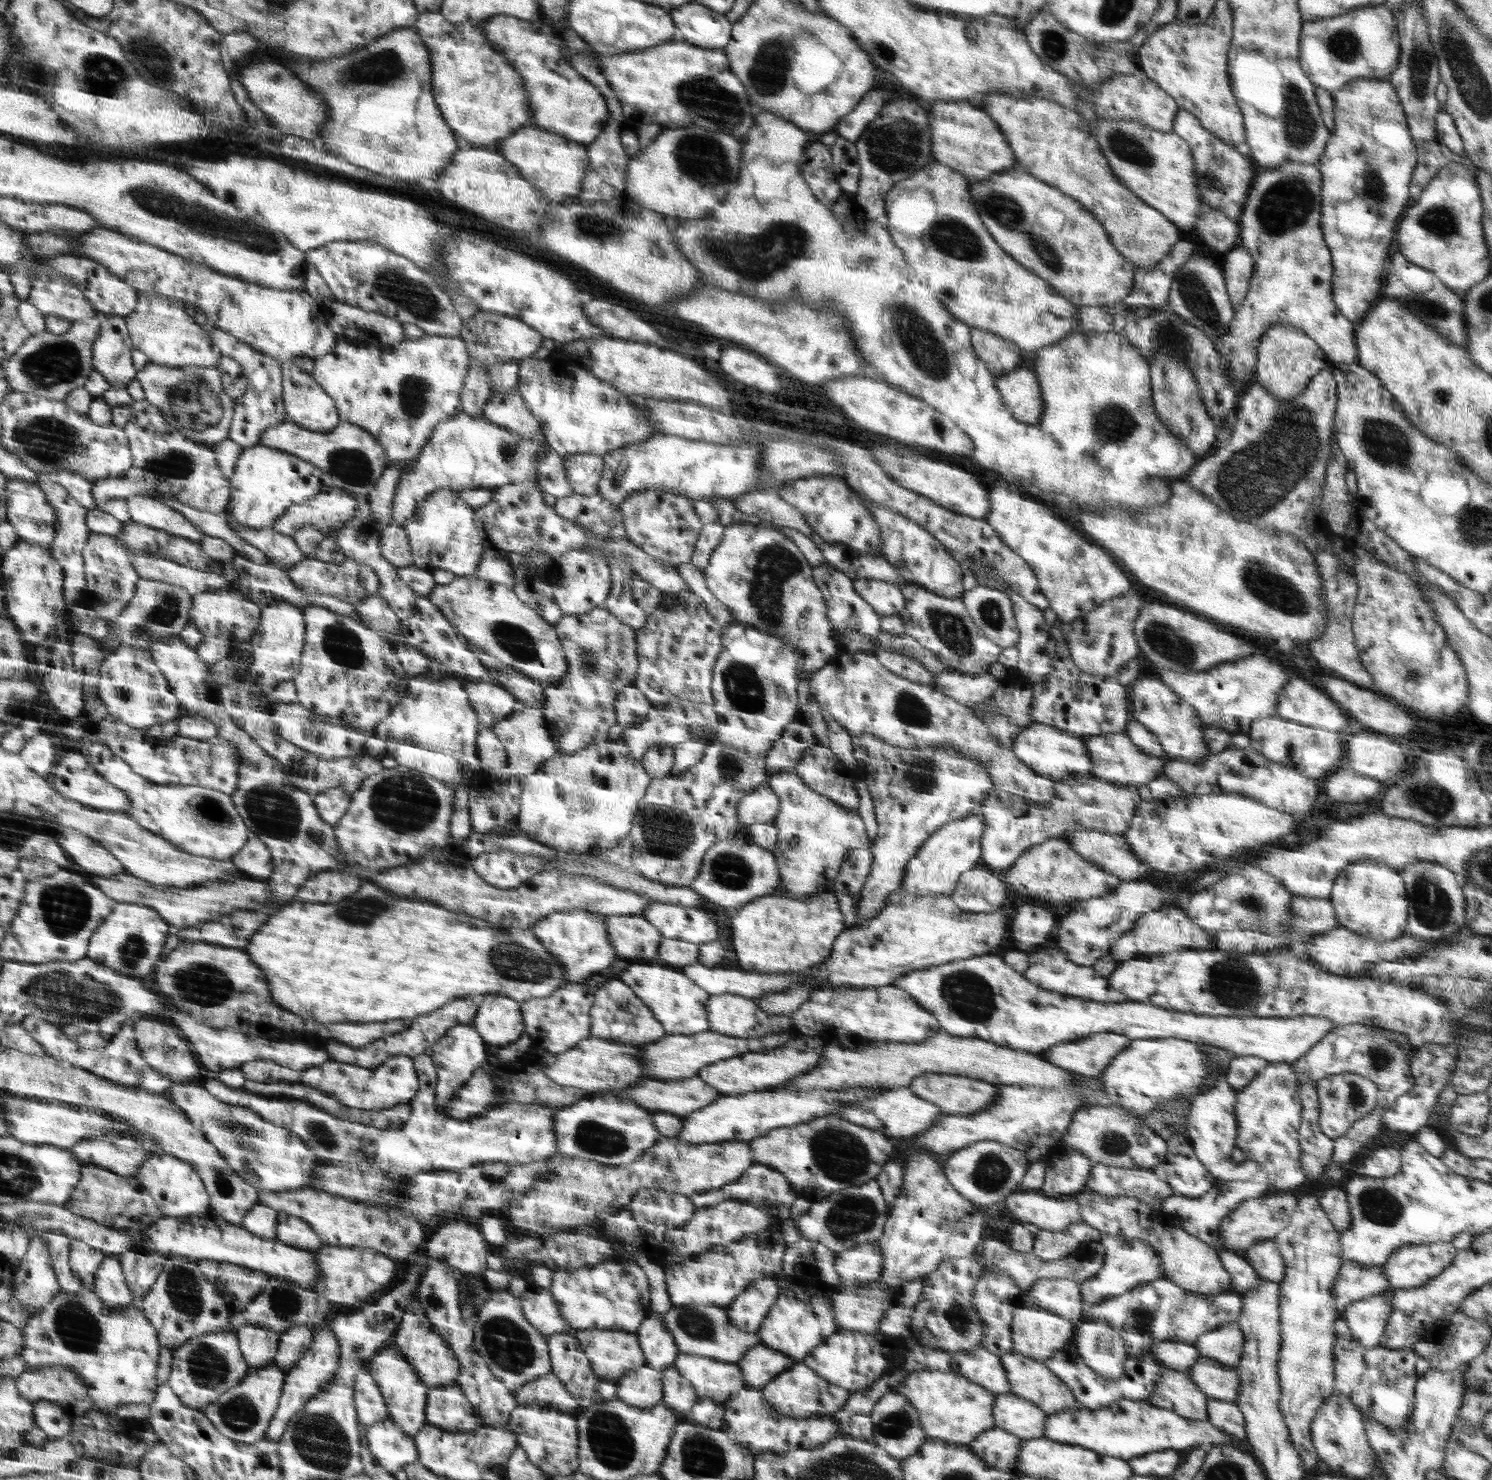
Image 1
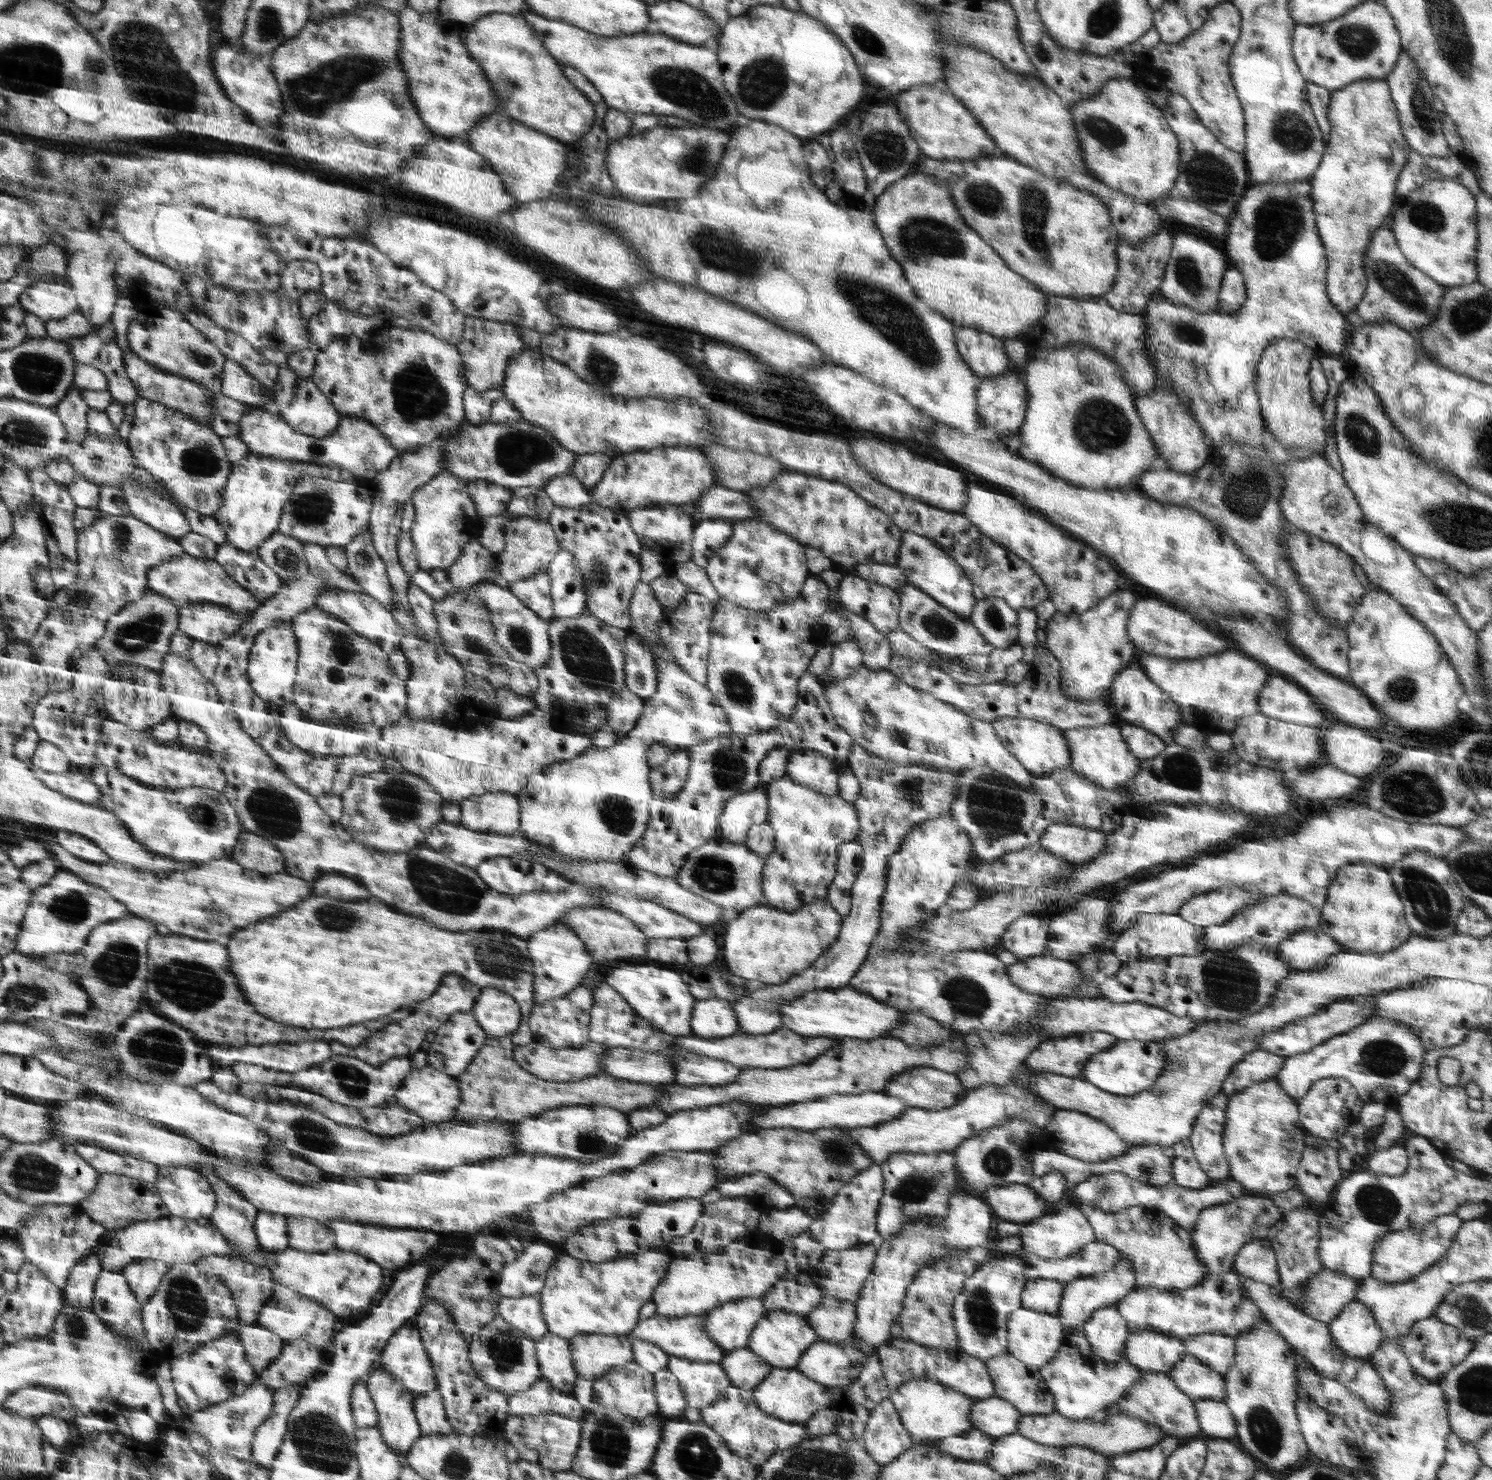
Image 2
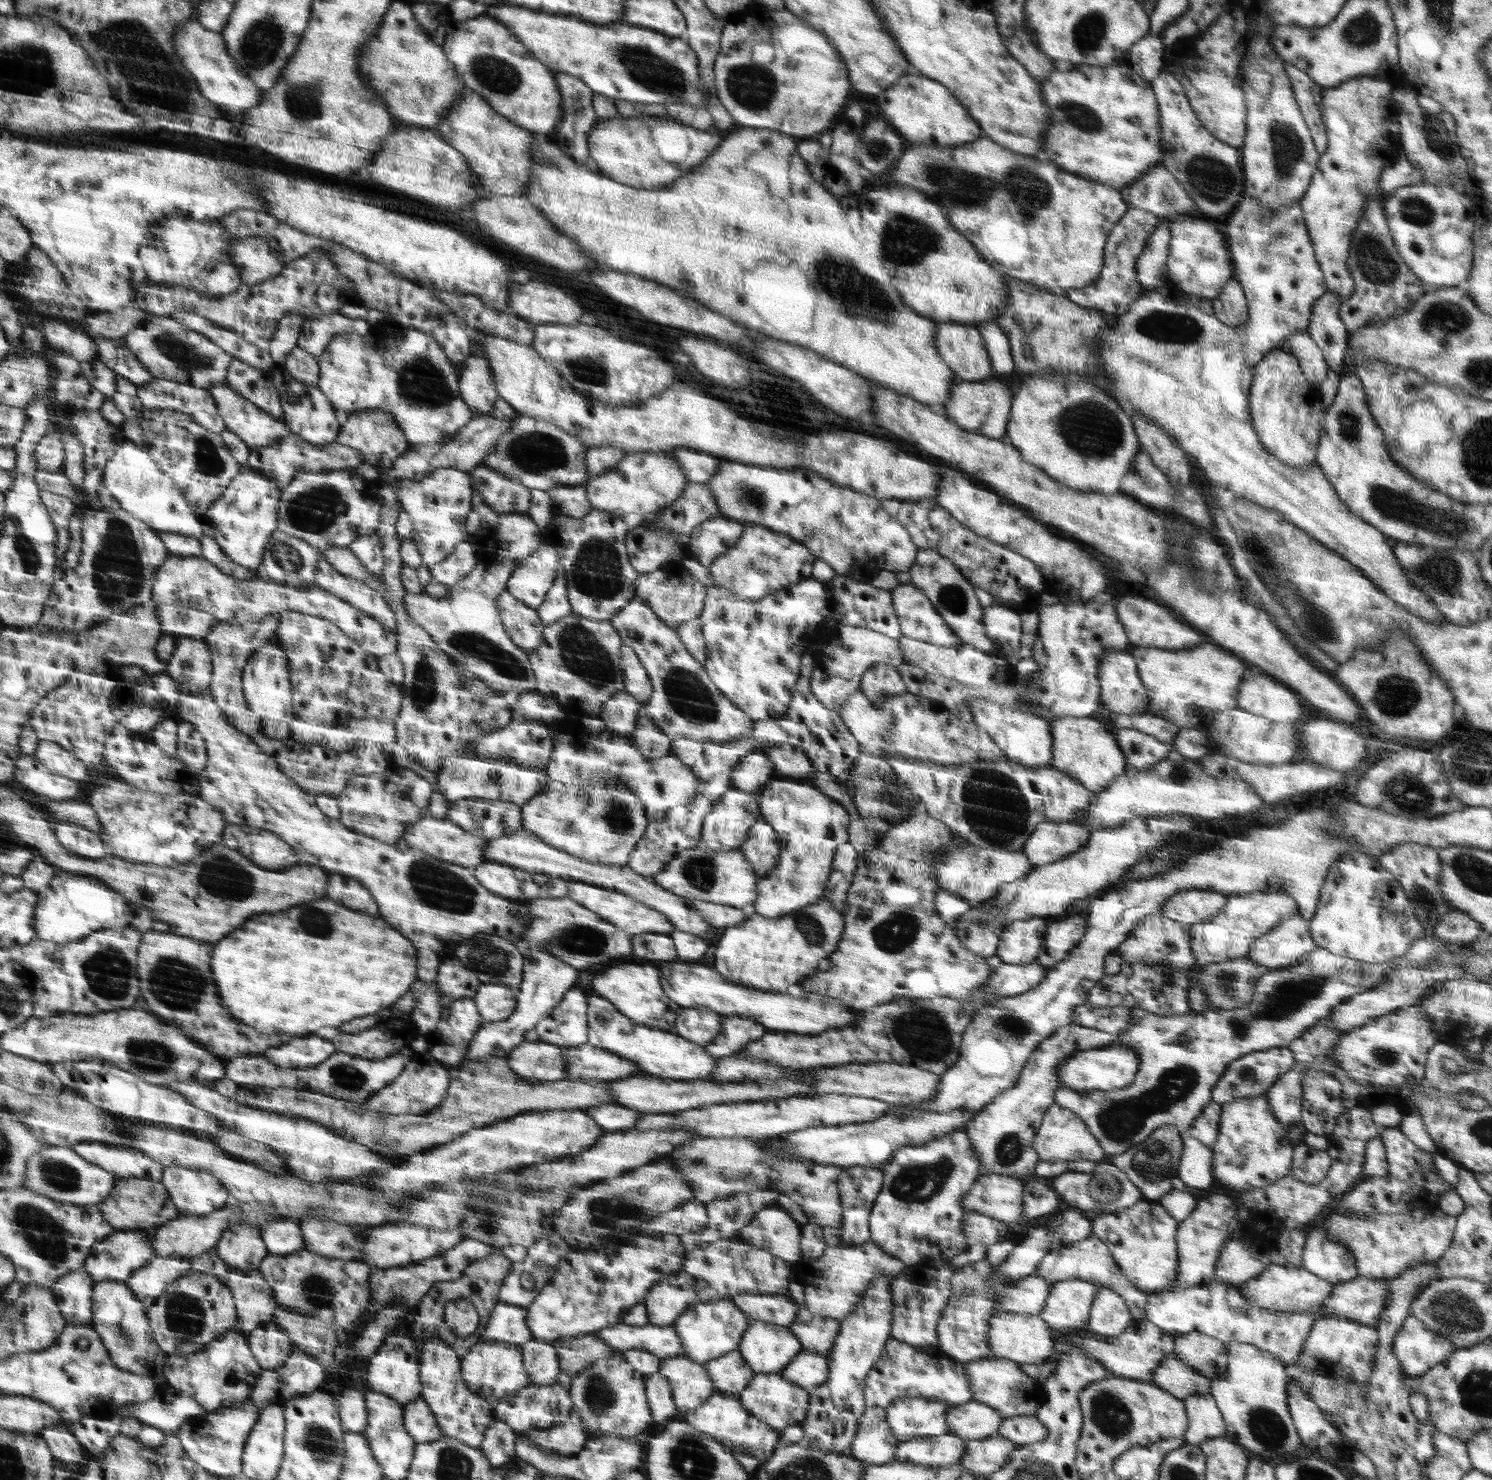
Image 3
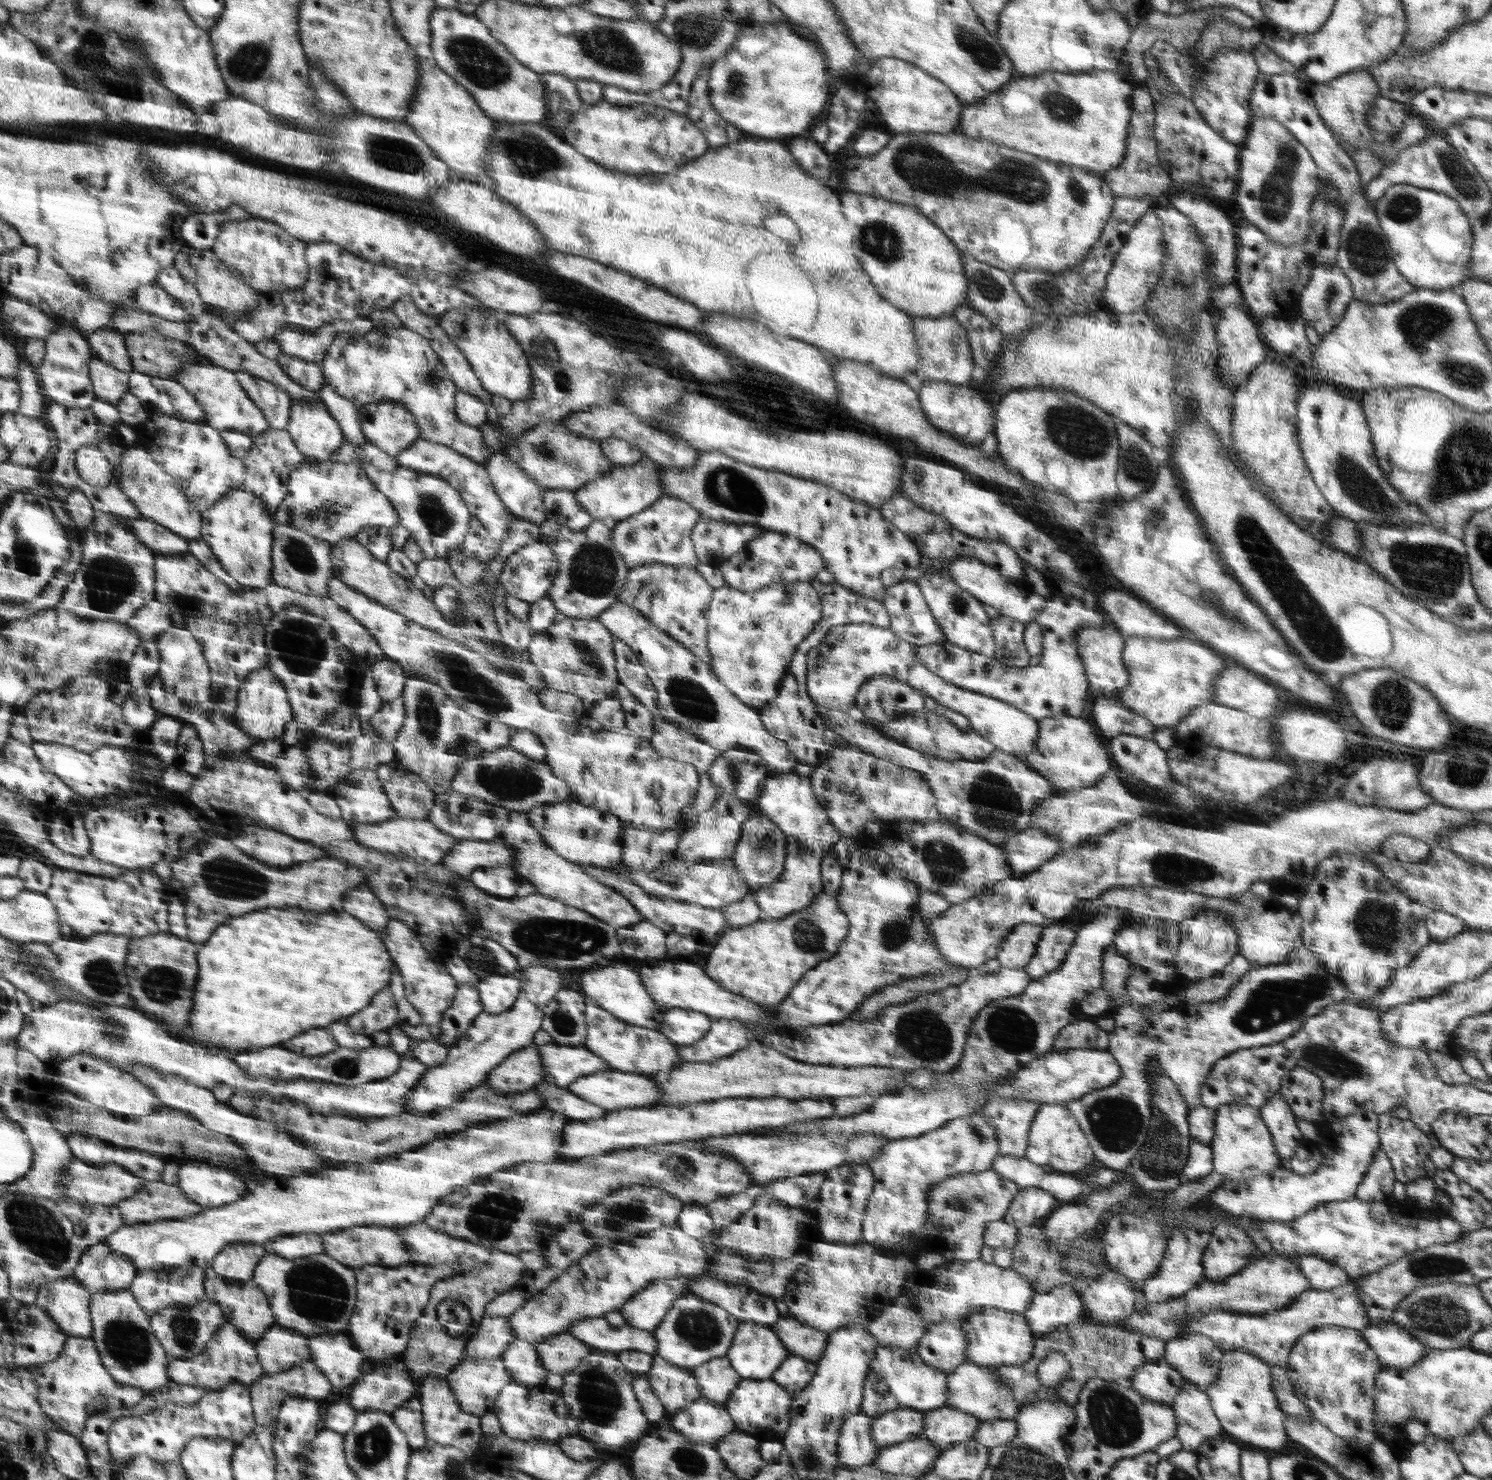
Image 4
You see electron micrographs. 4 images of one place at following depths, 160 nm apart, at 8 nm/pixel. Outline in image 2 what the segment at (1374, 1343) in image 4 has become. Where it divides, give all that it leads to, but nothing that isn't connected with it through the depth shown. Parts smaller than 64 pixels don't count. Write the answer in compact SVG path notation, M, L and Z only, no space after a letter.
M1433 1316L1417 1320L1413 1325L1406 1337L1401 1338L1404 1345L1403 1353L1413 1371L1428 1380L1437 1379L1438 1376L1455 1367L1475 1346L1475 1342L1466 1339L1466 1335L1462 1335L1460 1329L1444 1324Z

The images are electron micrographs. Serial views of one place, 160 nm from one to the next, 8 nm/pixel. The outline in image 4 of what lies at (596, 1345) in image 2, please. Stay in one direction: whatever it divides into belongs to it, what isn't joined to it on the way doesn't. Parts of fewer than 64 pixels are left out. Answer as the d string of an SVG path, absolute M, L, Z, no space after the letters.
M567 1333L544 1338L535 1344L542 1366L548 1373L566 1375L574 1370L592 1352L592 1348L583 1341Z

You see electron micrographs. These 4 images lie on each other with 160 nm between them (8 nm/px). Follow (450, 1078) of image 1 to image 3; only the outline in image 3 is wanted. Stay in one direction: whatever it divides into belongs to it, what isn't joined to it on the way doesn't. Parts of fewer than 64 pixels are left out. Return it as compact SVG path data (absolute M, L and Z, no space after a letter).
M472 998L450 1003L435 1030L425 1034L430 1055L448 1069L458 1066L483 1021Z

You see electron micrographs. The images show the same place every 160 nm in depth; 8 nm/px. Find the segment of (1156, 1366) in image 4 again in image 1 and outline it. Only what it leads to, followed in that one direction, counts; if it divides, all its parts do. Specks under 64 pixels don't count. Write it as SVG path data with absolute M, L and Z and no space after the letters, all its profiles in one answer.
M1200 1357L1187 1371L1193 1383L1209 1398L1235 1401L1239 1393L1239 1378L1235 1367Z

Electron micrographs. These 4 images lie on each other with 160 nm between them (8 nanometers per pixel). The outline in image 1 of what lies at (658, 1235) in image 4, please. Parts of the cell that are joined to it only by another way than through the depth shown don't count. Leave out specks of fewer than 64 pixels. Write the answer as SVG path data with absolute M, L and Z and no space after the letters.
M626 1258L609 1259L605 1263L584 1268L554 1270L549 1291L572 1331L599 1329L637 1332L651 1314L651 1283L643 1268Z

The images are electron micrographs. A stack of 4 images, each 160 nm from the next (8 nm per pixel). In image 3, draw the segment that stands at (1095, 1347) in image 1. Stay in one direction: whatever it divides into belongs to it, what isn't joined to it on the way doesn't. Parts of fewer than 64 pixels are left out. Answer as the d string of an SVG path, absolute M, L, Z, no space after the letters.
M1099 1287L1089 1308L1086 1329L1100 1340L1124 1333L1134 1319L1124 1297L1112 1289Z

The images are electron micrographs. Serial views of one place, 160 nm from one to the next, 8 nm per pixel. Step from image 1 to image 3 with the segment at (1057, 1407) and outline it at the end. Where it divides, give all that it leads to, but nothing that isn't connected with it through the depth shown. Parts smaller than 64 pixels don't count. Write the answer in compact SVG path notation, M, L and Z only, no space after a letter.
M984 1358L966 1364L970 1377L972 1401L983 1402L995 1408L1003 1418L1033 1415L1047 1399L1047 1393L1040 1382L1030 1380L1020 1363L1006 1358Z

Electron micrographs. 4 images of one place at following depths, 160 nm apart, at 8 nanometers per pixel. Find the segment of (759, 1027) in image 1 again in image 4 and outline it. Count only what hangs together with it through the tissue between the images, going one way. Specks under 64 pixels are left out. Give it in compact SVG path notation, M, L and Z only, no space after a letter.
M667 1009L657 1030L676 1045L691 1045L700 1042L706 1036L712 1022L714 1018L703 1012Z

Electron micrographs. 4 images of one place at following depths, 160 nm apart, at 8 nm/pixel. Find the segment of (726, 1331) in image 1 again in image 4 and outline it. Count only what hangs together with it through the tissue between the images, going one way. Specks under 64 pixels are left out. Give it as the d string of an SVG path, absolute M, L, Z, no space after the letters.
M603 1317L580 1319L566 1333L599 1351L619 1353L636 1350L654 1355L659 1350L659 1338L654 1332L626 1324L612 1326Z

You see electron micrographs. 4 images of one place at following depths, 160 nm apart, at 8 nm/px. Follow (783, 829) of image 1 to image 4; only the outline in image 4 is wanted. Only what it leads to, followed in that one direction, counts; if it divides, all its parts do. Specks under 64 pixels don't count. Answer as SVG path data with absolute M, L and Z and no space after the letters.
M794 772L776 773L764 784L764 796L760 796L757 802L763 814L783 829L784 836L791 844L790 854L793 857L784 858L784 872L780 878L774 884L753 892L763 912L762 919L779 919L802 911L823 893L821 863L843 837L816 799L814 786L808 777Z

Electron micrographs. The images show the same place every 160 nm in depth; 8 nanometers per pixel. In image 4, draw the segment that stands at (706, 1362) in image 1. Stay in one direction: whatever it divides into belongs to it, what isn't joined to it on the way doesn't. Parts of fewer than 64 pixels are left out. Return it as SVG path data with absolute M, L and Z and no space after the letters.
M654 1354L647 1374L655 1395L662 1401L668 1413L675 1415L701 1398L700 1387L692 1368L680 1367Z

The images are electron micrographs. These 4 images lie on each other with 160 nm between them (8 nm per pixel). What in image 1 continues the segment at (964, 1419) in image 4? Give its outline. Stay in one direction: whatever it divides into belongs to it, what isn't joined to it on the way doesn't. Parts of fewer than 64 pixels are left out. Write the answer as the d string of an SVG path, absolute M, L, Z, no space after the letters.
M1012 1392L1001 1394L995 1400L995 1427L1021 1439L1045 1438L1043 1430L1047 1416L1040 1406Z

